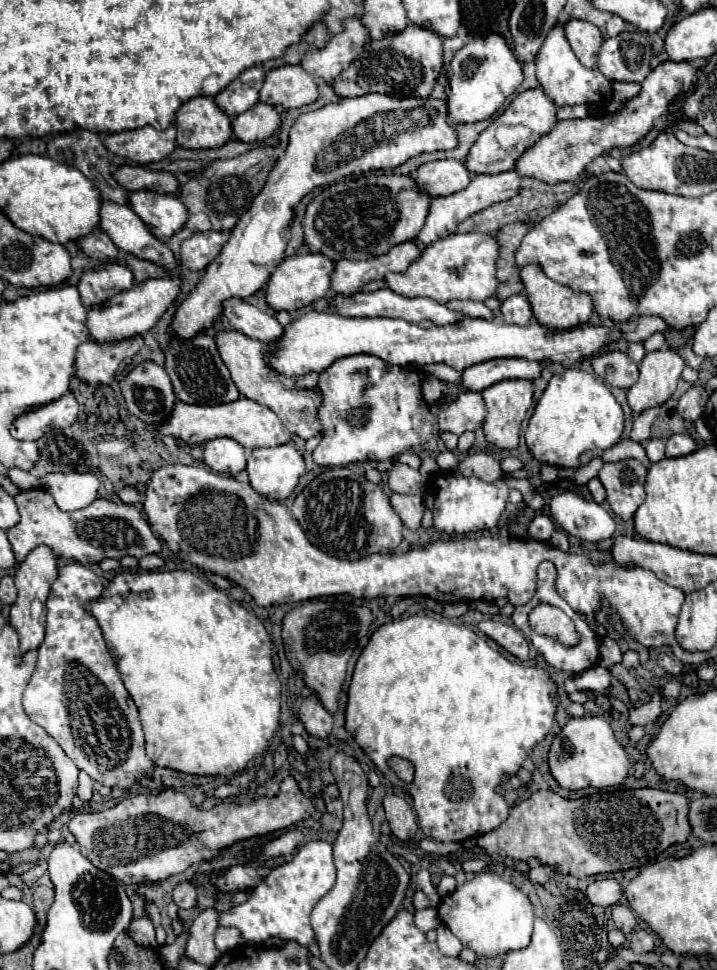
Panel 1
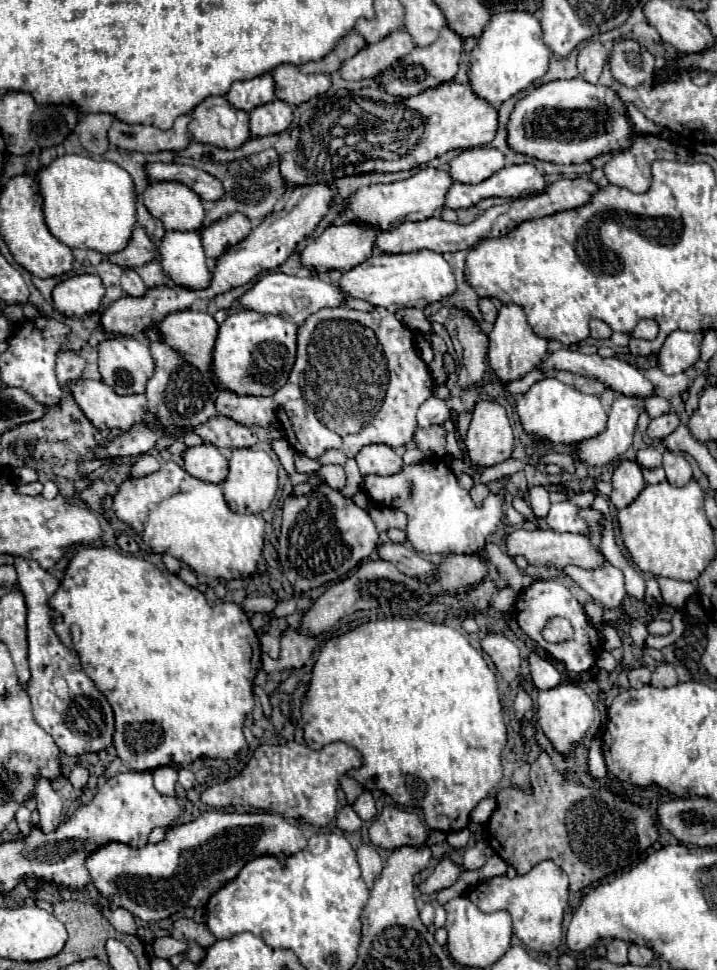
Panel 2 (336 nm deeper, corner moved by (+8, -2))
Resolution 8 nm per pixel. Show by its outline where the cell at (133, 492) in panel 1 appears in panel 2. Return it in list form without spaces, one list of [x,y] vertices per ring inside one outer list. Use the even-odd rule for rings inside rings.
[[[143,454],[143,456],[139,456],[139,458],[137,458],[137,462],[133,464],[133,468],[131,468],[131,474],[129,474],[129,476],[139,478],[139,476],[153,474],[153,472],[157,472],[157,470],[159,470],[159,462],[157,462],[157,458],[153,458],[151,454]]]

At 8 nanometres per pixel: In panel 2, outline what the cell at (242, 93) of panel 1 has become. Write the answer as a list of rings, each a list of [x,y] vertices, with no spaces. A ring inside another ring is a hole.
[[[263,74],[253,80],[235,82],[227,92],[229,104],[245,112],[251,112],[257,106],[263,106],[273,98],[275,98],[275,80],[271,74]]]

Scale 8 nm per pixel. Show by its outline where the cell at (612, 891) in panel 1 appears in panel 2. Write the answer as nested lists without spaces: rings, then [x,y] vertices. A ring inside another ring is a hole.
[[[543,860],[535,864],[527,874],[523,876],[493,876],[489,880],[479,882],[475,890],[471,888],[467,892],[467,898],[477,904],[481,912],[497,912],[507,910],[513,918],[513,934],[535,954],[549,954],[561,944],[563,932],[561,932],[561,918],[567,908],[567,876],[561,872],[561,868],[551,862]]]

